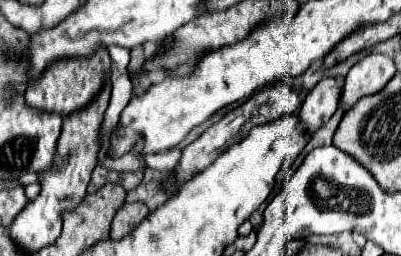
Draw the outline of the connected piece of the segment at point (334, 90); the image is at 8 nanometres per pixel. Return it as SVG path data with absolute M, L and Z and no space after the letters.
M338 78L320 80L308 92L308 96L304 98L302 108L298 112L302 128L306 128L312 134L316 128L320 128L324 122L328 122L338 108L340 94L342 94L342 80L338 80Z

